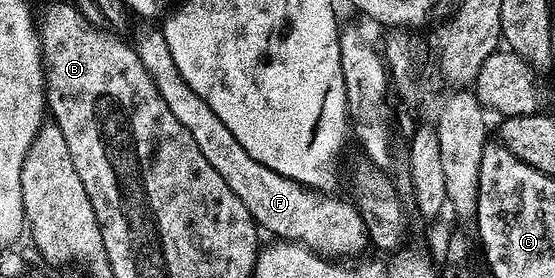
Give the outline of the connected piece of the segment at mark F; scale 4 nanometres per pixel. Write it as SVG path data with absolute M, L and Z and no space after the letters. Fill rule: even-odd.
M141 25L138 29L133 46L137 50L138 57L143 61L147 73L155 81L163 101L179 117L181 124L195 137L195 145L203 149L203 157L215 165L215 169L227 185L247 205L247 209L253 214L258 228L269 231L282 231L282 236L293 241L300 241L306 245L312 245L318 252L325 252L333 257L345 257L341 255L353 255L361 251L365 246L370 246L369 228L367 219L356 206L353 207L345 199L340 199L340 194L315 191L311 187L305 187L296 183L293 179L285 179L279 173L267 169L259 161L255 161L235 141L231 129L211 113L207 101L183 81L179 69L175 65L175 57L171 57L171 49L167 49L166 38L155 25Z

